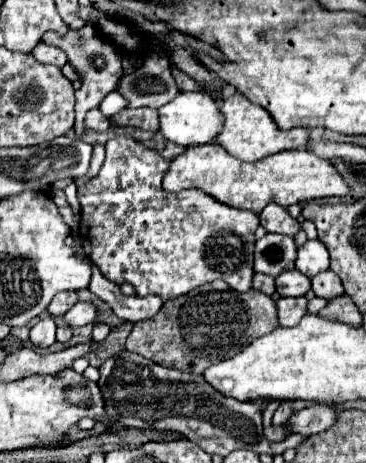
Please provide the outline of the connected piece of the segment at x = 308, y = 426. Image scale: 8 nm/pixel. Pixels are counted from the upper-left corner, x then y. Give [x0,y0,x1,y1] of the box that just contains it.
[288,404,340,436]

